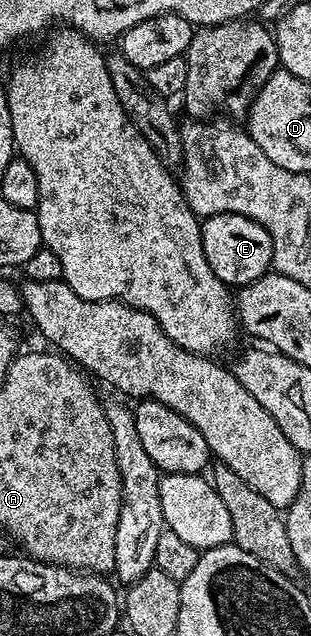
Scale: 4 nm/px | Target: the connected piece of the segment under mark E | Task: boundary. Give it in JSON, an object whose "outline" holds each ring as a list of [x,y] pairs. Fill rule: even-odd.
{"outline":[[[238,213],[211,215],[201,221],[201,238],[203,255],[207,255],[211,271],[215,271],[215,275],[224,285],[240,287],[255,283],[255,279],[270,272],[273,263],[271,235],[267,235],[264,227],[250,217]]]}

